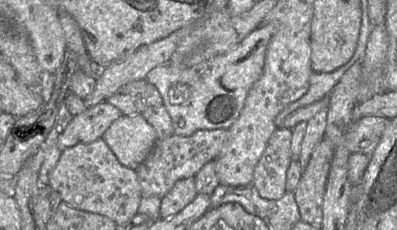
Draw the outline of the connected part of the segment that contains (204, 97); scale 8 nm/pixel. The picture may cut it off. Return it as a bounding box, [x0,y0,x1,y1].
[145,23,275,135]

